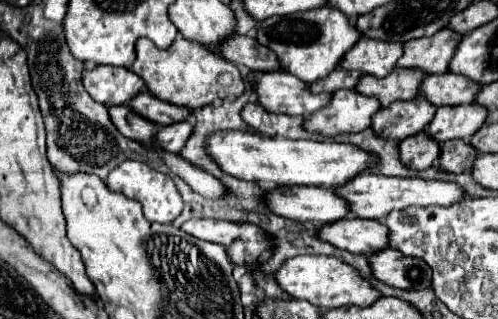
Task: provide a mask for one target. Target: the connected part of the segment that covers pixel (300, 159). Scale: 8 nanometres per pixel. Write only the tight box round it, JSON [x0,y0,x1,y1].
[208,130,378,188]

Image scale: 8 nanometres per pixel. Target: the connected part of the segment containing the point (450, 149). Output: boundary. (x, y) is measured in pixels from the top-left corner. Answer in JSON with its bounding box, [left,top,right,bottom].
[440,140,478,172]

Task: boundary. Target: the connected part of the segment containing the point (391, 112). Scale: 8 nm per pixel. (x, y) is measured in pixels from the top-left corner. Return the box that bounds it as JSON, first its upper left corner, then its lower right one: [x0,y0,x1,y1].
[372,98,434,142]

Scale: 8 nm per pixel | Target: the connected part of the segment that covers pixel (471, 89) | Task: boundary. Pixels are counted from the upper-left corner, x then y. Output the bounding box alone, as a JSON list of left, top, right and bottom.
[420,70,482,106]

